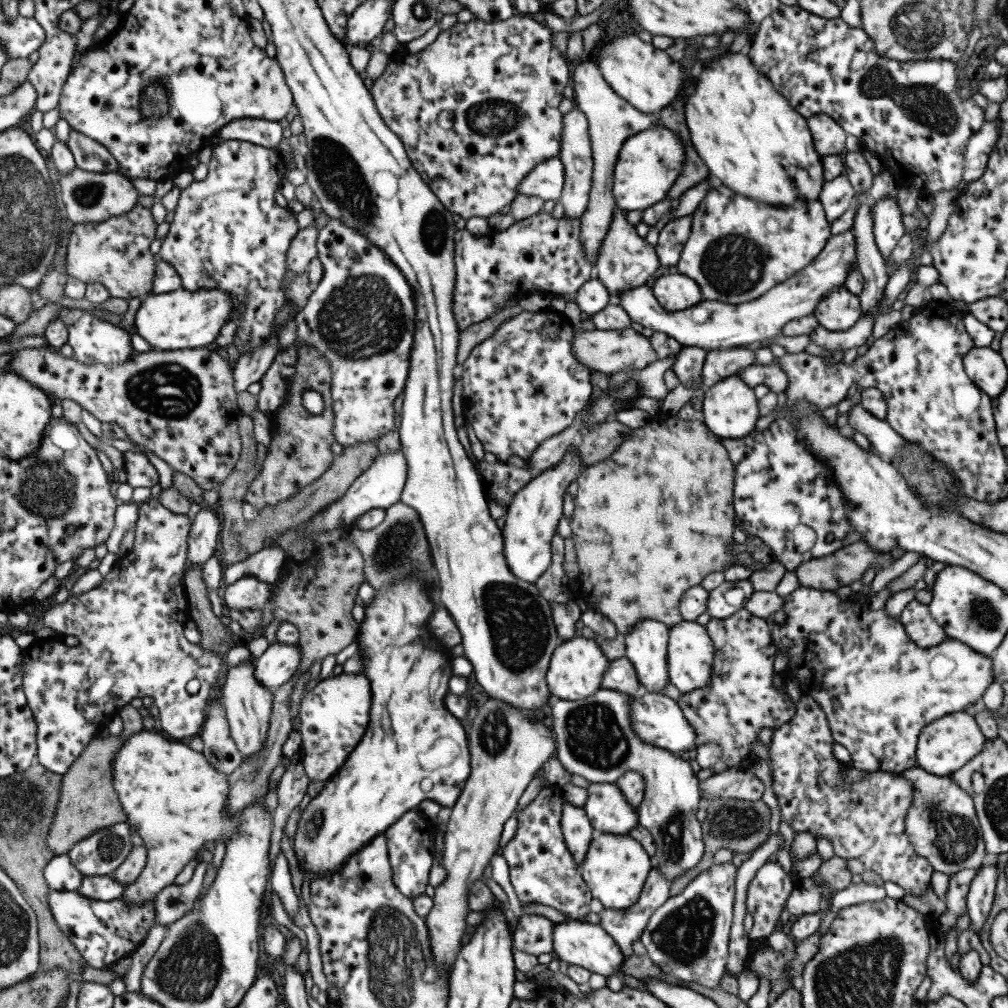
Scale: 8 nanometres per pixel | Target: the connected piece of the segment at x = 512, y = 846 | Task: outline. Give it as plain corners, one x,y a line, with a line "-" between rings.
549,783
545,786
532,802
525,806
522,812
515,813
517,818
516,832
506,846
502,849
502,854
508,863
510,872
510,882
516,891
516,896
520,903
542,904
555,908
558,912
566,915
567,920
583,921
584,917
591,912
590,902
592,894
586,885
577,862
572,853
568,850
561,827
561,814
563,807
564,789
558,784

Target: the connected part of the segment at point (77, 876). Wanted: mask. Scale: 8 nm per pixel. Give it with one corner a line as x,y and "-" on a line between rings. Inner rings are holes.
67,854
56,855
45,866
44,880
50,891
78,891
82,874

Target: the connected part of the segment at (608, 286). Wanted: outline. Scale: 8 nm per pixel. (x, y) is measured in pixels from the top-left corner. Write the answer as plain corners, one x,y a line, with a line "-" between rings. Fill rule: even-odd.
615,208
613,221
607,228
602,246
598,249
598,258
595,260
597,279
602,282
610,298
617,304
619,304
619,292
644,285
660,266
655,247
636,233
635,226
628,223
626,214
625,210

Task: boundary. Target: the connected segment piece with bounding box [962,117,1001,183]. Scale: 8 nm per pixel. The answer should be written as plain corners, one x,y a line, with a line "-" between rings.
1001,118
984,121
980,130
966,141
964,149
964,182
976,182
987,167
987,162
1001,133

